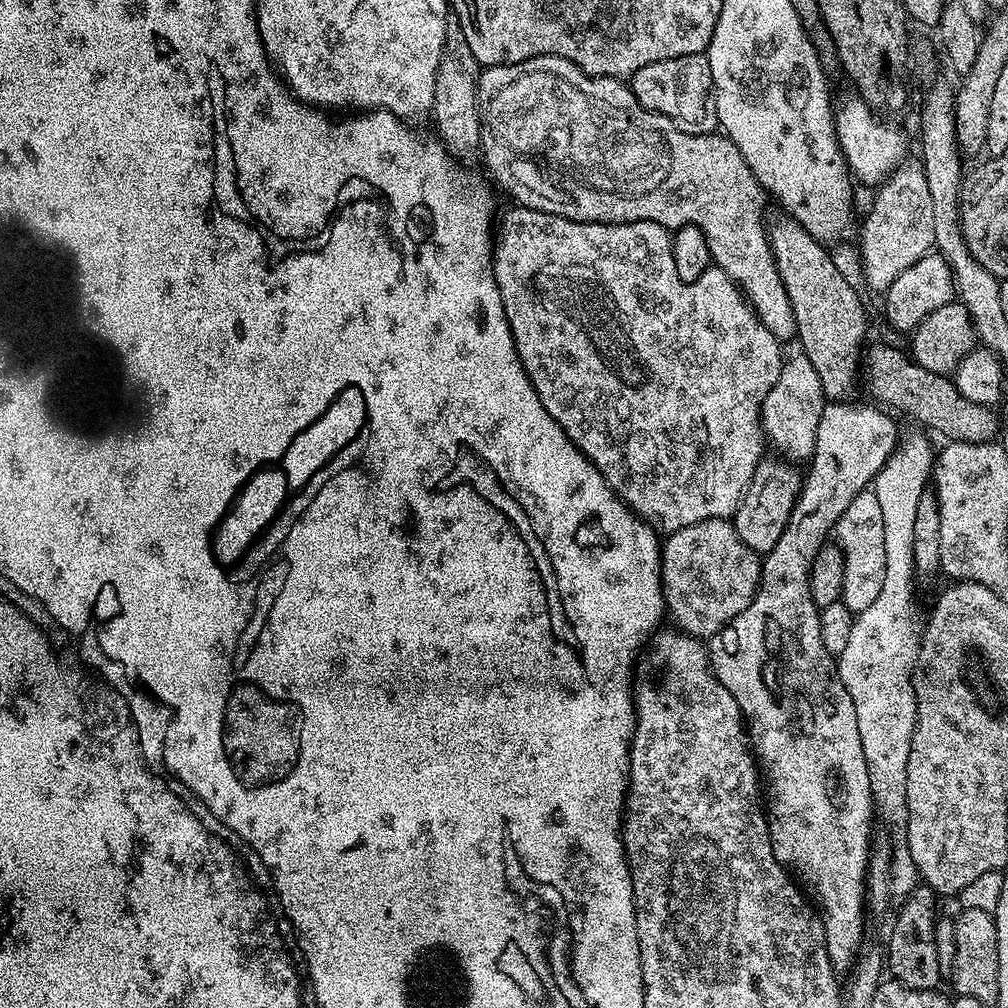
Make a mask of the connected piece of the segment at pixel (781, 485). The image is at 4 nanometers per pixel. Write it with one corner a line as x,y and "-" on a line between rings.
767,464
757,468
736,507
734,517
738,538
742,538
742,542
746,542
746,546
750,546
750,550
757,554
767,554
774,550
774,542
782,538
802,487
801,473
796,473
792,468
783,468
780,464

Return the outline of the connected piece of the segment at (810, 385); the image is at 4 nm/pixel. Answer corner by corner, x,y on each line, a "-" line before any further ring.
795,355
781,363
778,382
774,382
760,407
760,426
771,447
773,444
792,460
807,461
816,448
818,422
824,413
826,397
822,382
818,382
818,370
814,370
810,358

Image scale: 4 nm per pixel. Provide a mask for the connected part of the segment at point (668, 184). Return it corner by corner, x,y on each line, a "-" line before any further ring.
535,56
517,64
484,68
476,84
476,96
479,105
484,105
480,113
488,116
489,123
509,143
522,149
522,157
535,158
552,168
550,156
561,156
564,150
584,170
584,176
592,172
588,168
594,168
604,178
604,182
598,182
600,186
647,195
648,201
642,206
643,219
658,222
665,230
681,225
697,227
708,243
711,263
736,281
762,326
781,342
796,336
794,310
768,245
766,224
764,228
766,192
734,141
723,134
686,134
670,118
643,108
623,79
587,76
577,64
557,56

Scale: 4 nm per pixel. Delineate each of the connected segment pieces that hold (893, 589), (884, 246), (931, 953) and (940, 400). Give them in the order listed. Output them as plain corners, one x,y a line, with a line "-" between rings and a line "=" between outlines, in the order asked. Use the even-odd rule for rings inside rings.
908,436
899,441
895,452
889,456
884,464
884,468
876,476
874,481
874,491
878,498
878,507
882,510
882,527
886,533
886,579
882,581
882,591
878,593
878,598
871,606
866,606
866,610
855,613
852,625
850,626
850,638
847,639
847,645
838,655
838,671
840,673
840,681
842,686
846,686
846,694
850,694
850,702
854,702
854,714
858,717
858,734
862,738
862,754
866,754
866,770
870,774
870,786
872,787
872,802
877,813
880,812
892,824
907,825
908,807
906,806
906,766
904,765
905,757
902,754
910,751
910,742
912,735
916,729
916,695
914,694
914,686
912,685
912,675
916,669
916,659
920,653
920,637
922,635
922,620
916,617
916,600
912,595
916,592
916,580
918,581
918,573
914,566
914,518
917,517
918,498
922,498
922,494
929,487
930,477
934,472
934,448
928,445
928,440
924,436
-
888,780
896,783
896,804
888,804
=
912,159
901,164
879,185
877,192
880,193
873,198
872,209
860,228
860,264
864,267
864,280
879,294
887,293
902,270
910,270
914,262
929,255
936,242
934,202
924,165
919,159
=
917,886
900,902
902,904
896,912
896,921
892,924
892,933
888,936
887,975
907,988
933,990
939,985
936,983
942,979
935,944
935,928
938,915
936,900
938,901
938,894
933,888
=
876,344
862,356
862,384
868,387
877,405
896,412
909,412
920,424
948,436
949,441
961,440
971,444
986,444
997,439
1000,424
991,407
975,404
957,390
948,376
939,376
914,363
907,351
899,352
888,344

